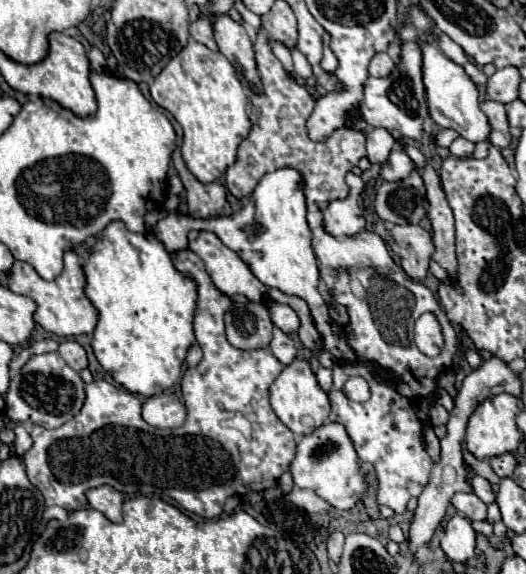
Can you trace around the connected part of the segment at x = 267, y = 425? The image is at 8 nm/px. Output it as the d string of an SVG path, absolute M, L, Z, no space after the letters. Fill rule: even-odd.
M185 249L185 251L175 253L175 255L173 255L173 265L175 265L175 269L179 269L183 275L187 275L189 279L193 279L195 285L197 285L197 309L195 309L195 319L193 319L193 331L195 331L195 339L197 339L199 347L203 349L203 359L201 359L195 367L189 367L189 369L185 371L185 375L183 375L183 403L185 403L185 409L187 409L187 419L185 419L185 423L183 423L179 429L155 429L155 427L147 425L147 423L141 419L141 405L139 405L139 399L137 399L135 395L125 393L125 391L119 391L115 385L111 385L111 383L107 383L107 381L103 381L103 379L101 379L101 381L93 381L91 385L85 387L87 399L85 399L83 409L81 409L71 421L67 421L65 425L61 425L61 427L57 427L57 429L45 429L45 427L41 427L41 425L33 425L33 429L31 429L33 447L21 457L21 461L23 461L23 465L25 465L25 471L27 471L29 481L43 493L43 499L45 499L45 505L47 505L47 507L59 505L59 507L63 507L65 511L83 509L83 507L87 507L87 501L83 501L83 495L85 495L87 489L99 487L99 485L111 485L113 489L121 491L123 495L131 495L131 497L133 497L133 495L147 495L147 497L165 497L165 499L173 499L173 501L177 501L177 503L179 503L185 511L189 511L189 513L195 513L195 515L199 515L199 517L203 517L203 519L217 519L217 517L221 515L221 511L223 511L223 503L227 501L227 497L233 497L233 495L243 497L243 495L247 495L249 491L255 491L255 489L257 489L257 491L265 491L265 489L275 487L275 485L279 483L279 477L287 471L289 463L293 461L293 457L295 457L295 439L293 439L293 433L279 421L279 417L275 417L275 413L273 413L271 405L269 405L269 387L271 387L271 381L275 381L275 377L279 377L279 373L283 371L283 365L279 363L279 359L277 359L269 349L241 351L241 349L231 347L231 343L229 343L227 337L225 337L225 323L223 323L223 317L225 317L227 309L231 309L233 301L231 301L227 295L223 295L223 293L213 285L211 277L207 275L207 271L205 271L205 267L203 267L203 261L201 261L193 251ZM237 411L245 413L245 417L251 421L251 429L253 429L253 431L267 431L267 437L265 437L265 439L259 437L259 435L251 435L251 441L239 443L239 445L237 445L237 449L239 449L239 459L235 459L235 453L231 453L231 451L225 447L225 443L221 443L221 441L217 439L217 437L219 437L219 423L221 423L223 419L229 419L229 417L235 415Z

